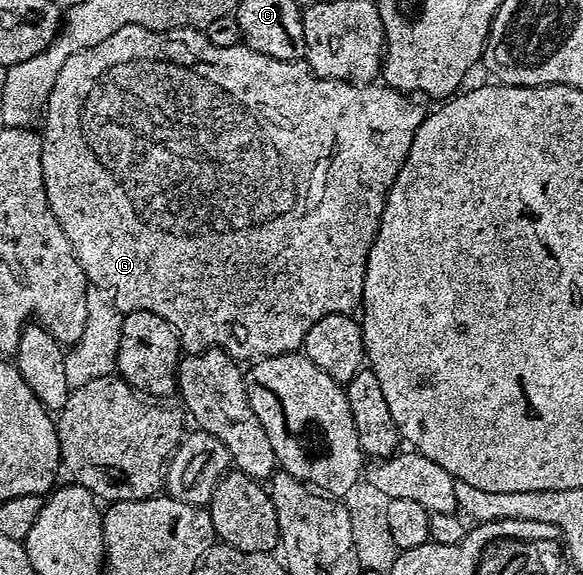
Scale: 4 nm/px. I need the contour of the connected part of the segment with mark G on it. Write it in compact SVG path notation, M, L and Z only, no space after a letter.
M131 24L130 26L122 26L122 30L114 30L114 34L110 34L110 38L106 38L106 42L98 42L98 46L80 48L78 54L70 54L70 58L66 58L62 70L58 70L58 78L54 78L54 90L50 90L46 111L43 113L43 116L45 115L44 128L42 127L40 141L42 178L46 186L48 201L54 210L54 218L58 218L89 285L104 292L118 311L123 314L130 312L158 314L158 318L167 322L180 337L180 346L185 353L205 352L207 348L223 348L237 362L245 362L244 360L252 362L257 358L301 351L308 327L313 320L321 320L330 314L352 314L355 313L355 308L357 311L361 307L364 299L366 262L370 254L370 246L378 234L378 226L382 218L382 210L386 206L388 191L392 188L394 178L398 178L398 170L402 170L402 162L406 162L406 154L410 154L410 142L414 142L414 134L426 115L426 108L415 104L412 100L415 99L411 95L397 92L395 88L387 87L380 82L347 84L341 80L324 80L313 72L307 59L304 58L280 61L278 58L267 57L266 54L260 54L257 50L248 48L243 42L229 48L214 46L214 42L210 42L210 38L206 38L199 28L168 28L164 32L159 32L153 28Z

